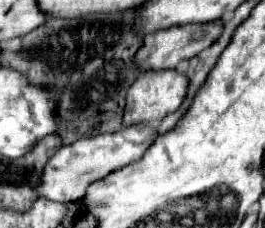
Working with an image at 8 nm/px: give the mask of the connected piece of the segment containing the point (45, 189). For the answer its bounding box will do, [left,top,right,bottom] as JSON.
[38,125,158,203]

